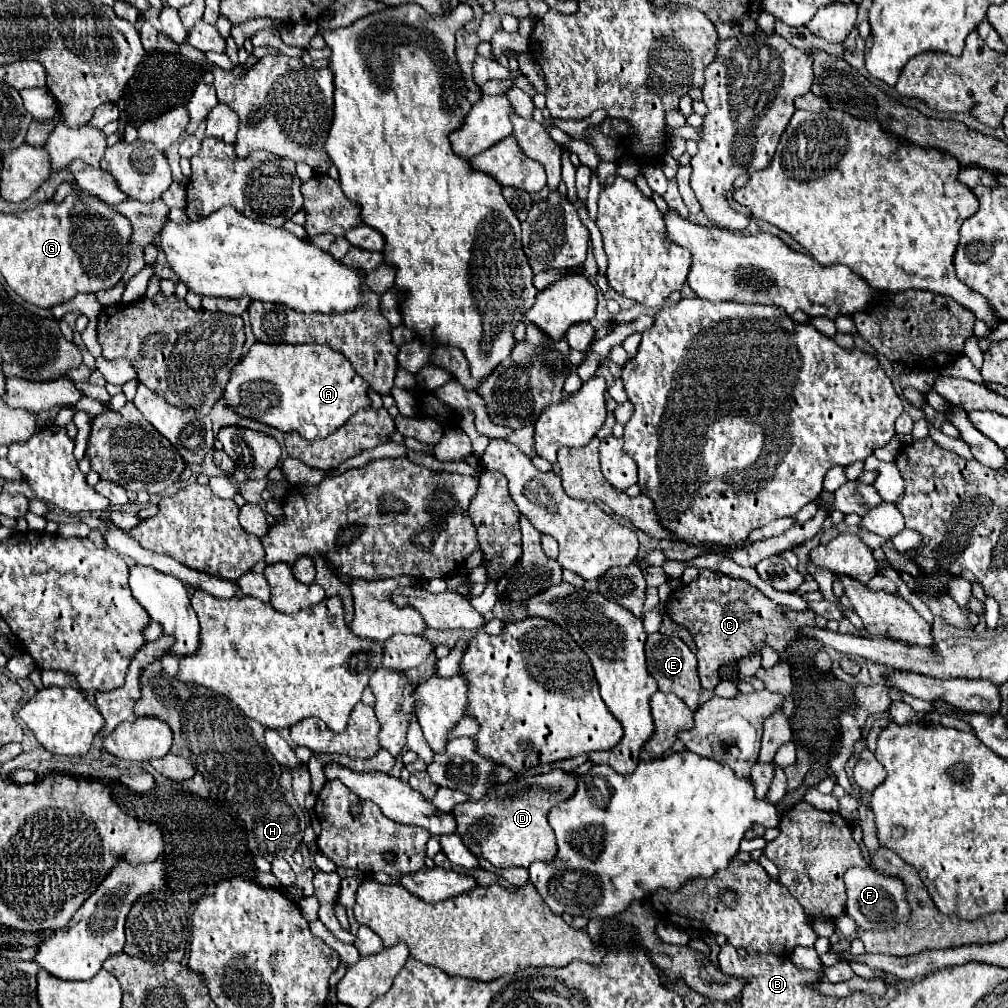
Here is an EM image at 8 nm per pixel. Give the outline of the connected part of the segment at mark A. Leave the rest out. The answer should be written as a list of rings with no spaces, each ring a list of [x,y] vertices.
[[[256,342],[248,354],[232,368],[230,380],[222,392],[222,400],[228,408],[232,408],[238,416],[268,424],[282,432],[298,432],[306,440],[324,438],[336,432],[356,410],[370,408],[368,398],[368,384],[356,376],[350,362],[334,352],[332,348],[324,348],[318,344],[302,344],[302,346],[288,346],[288,344],[260,344]]]

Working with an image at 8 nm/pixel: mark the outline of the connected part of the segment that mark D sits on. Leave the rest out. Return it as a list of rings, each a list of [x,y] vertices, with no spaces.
[[[550,770],[546,774],[522,772],[518,774],[518,780],[500,784],[500,792],[496,792],[496,796],[488,796],[488,800],[466,800],[462,804],[456,804],[450,812],[456,818],[456,832],[472,854],[482,856],[498,868],[528,868],[538,860],[548,862],[556,854],[556,842],[548,824],[548,812],[552,806],[572,796],[578,780],[580,776],[566,774],[562,770]]]

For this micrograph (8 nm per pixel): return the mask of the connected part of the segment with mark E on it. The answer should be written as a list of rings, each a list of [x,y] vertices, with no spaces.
[[[660,632],[650,634],[646,640],[646,662],[648,662],[648,672],[654,676],[658,682],[660,692],[672,692],[680,700],[686,702],[692,710],[698,708],[698,694],[700,694],[700,678],[696,672],[696,656],[692,650],[676,636],[664,636]]]

